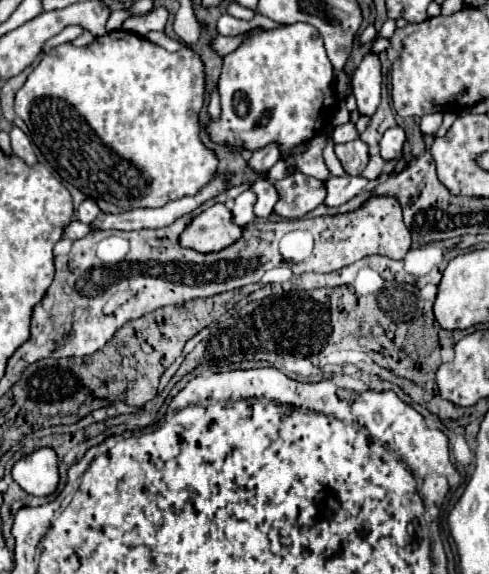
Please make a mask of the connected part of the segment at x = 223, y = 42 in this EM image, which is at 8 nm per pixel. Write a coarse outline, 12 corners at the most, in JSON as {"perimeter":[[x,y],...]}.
{"perimeter":[[248,32],[216,36],[212,42],[220,56],[238,50]]}

